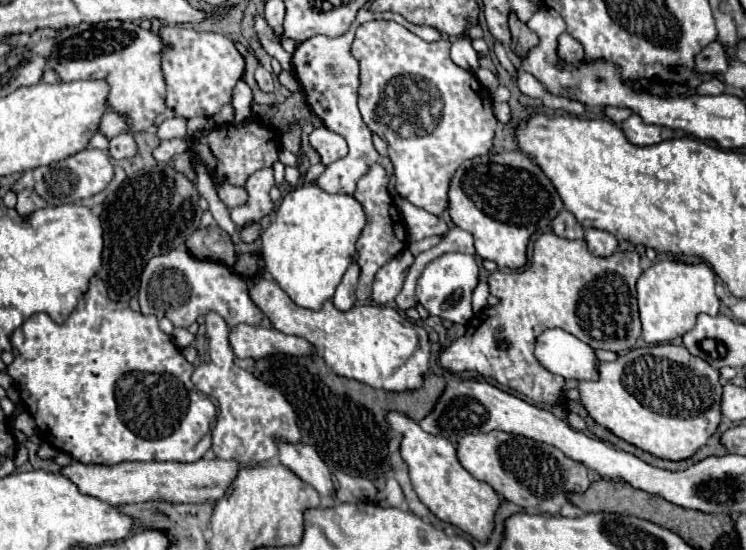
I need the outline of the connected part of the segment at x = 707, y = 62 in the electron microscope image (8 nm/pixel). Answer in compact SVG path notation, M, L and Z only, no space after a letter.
M715 40L697 56L697 72L727 72L729 58L725 46Z

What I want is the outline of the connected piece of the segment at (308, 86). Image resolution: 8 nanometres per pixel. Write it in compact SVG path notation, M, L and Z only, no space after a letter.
M361 8L355 22L351 24L351 28L337 38L327 38L327 36L319 36L319 40L309 40L303 42L295 54L293 54L293 66L295 66L295 76L299 78L299 84L303 88L303 92L307 94L307 102L311 106L311 110L325 122L325 126L333 132L339 132L347 144L349 144L349 154L341 160L337 160L335 164L329 164L327 170L313 180L315 186L319 186L325 192L331 194L353 194L355 192L355 184L361 178L361 174L365 174L373 164L381 164L387 170L387 176L393 174L393 164L385 164L385 158L375 150L373 142L371 142L371 130L367 128L367 124L363 122L359 108L357 108L357 86L359 86L359 66L355 64L355 58L351 56L349 48L351 48L351 40L353 34L357 30L357 26L363 20L395 20L397 24L403 24L407 30L411 30L413 24L409 24L401 14L393 14L393 12L371 12Z

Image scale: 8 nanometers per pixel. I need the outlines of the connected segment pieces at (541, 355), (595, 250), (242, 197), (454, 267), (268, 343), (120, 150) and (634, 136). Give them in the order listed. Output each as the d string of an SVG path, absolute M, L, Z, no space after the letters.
M549 328L537 338L535 348L537 360L553 374L563 376L565 380L597 380L597 356L595 350L575 338L573 334Z
M587 228L585 230L585 242L589 246L589 252L595 256L611 256L617 252L617 238L611 236L605 230L597 230L597 228Z
M217 184L217 194L225 202L227 208L235 208L247 202L247 190L245 188L235 188L231 184Z
M447 252L425 266L423 274L417 280L417 300L427 308L431 316L467 324L473 316L471 294L477 284L479 284L479 266L475 258L463 252Z
M239 324L229 334L231 348L237 358L265 358L271 354L287 354L287 356L309 356L313 354L313 346L299 336L283 334L275 328Z
M119 134L119 136L111 138L111 142L109 142L109 154L115 160L131 158L135 152L137 152L137 144L129 134Z
M631 114L627 120L623 120L621 128L623 128L627 140L635 146L649 146L649 144L663 142L667 138L673 138L673 130L663 128L663 126L645 124L641 120L641 116L637 116L637 114Z

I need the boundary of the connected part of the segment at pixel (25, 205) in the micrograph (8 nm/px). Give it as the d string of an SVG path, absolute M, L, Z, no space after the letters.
M23 190L23 192L17 194L17 206L15 206L15 210L17 210L17 214L21 218L29 218L35 210L45 208L45 206L47 206L47 202L39 200L39 196L35 196L35 192L31 192L31 190Z

